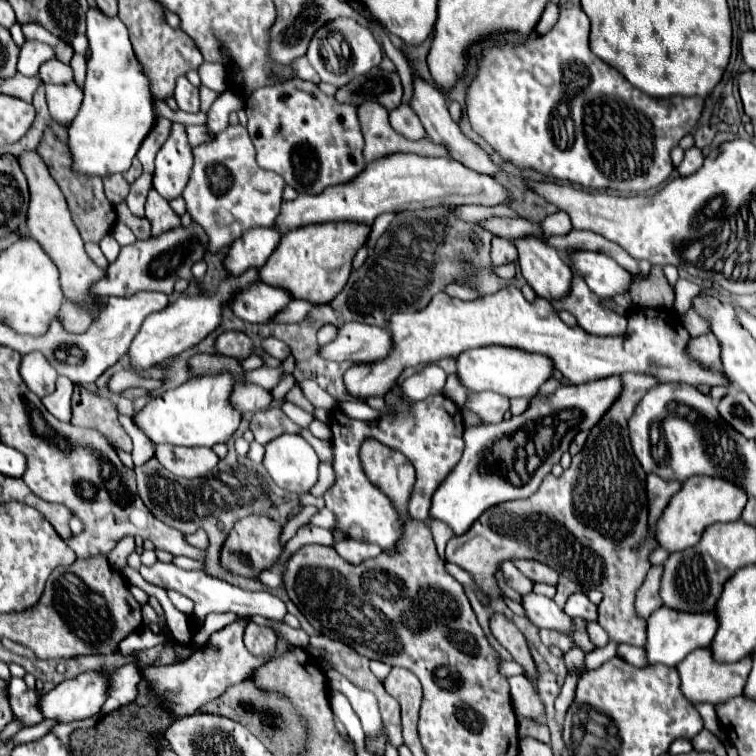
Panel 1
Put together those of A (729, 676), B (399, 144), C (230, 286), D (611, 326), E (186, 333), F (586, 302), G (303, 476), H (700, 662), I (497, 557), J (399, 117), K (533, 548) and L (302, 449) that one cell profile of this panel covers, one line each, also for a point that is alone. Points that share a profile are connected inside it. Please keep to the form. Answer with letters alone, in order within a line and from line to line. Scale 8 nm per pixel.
A H
B
C E
D F
G L
I K
J

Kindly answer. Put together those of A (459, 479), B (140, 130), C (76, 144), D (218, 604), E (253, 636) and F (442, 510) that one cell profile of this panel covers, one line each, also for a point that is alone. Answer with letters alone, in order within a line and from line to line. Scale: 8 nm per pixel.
A F
B C
D
E

